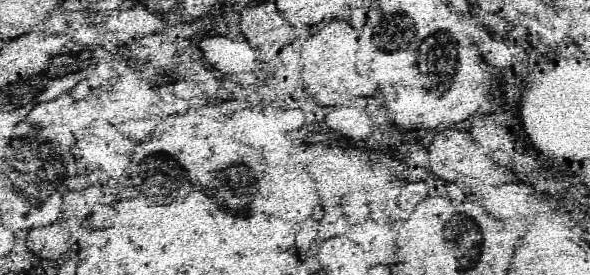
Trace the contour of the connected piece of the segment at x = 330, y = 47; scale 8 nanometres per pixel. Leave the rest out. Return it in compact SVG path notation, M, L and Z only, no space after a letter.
M331 20L327 22L317 34L313 34L303 50L303 84L311 98L315 98L323 106L343 104L353 96L365 96L371 92L371 82L357 70L355 56L357 56L357 42L359 32L345 20Z

